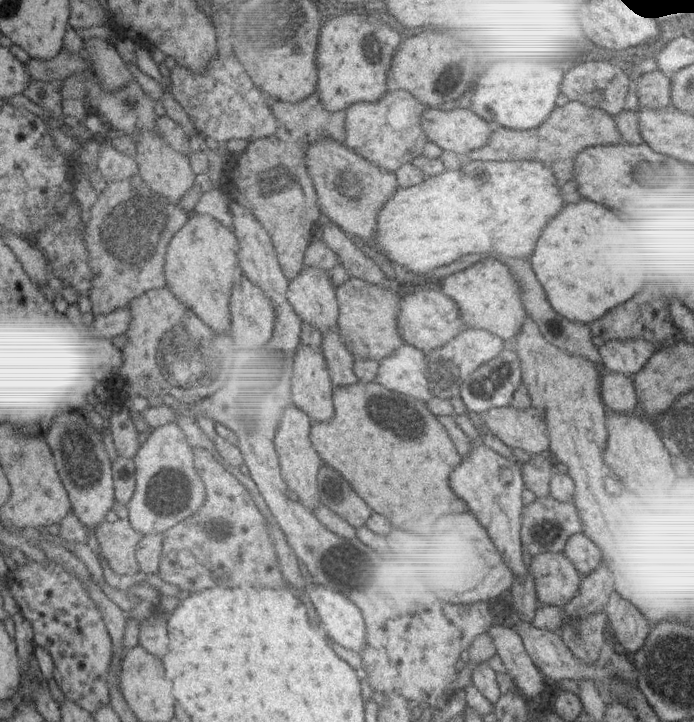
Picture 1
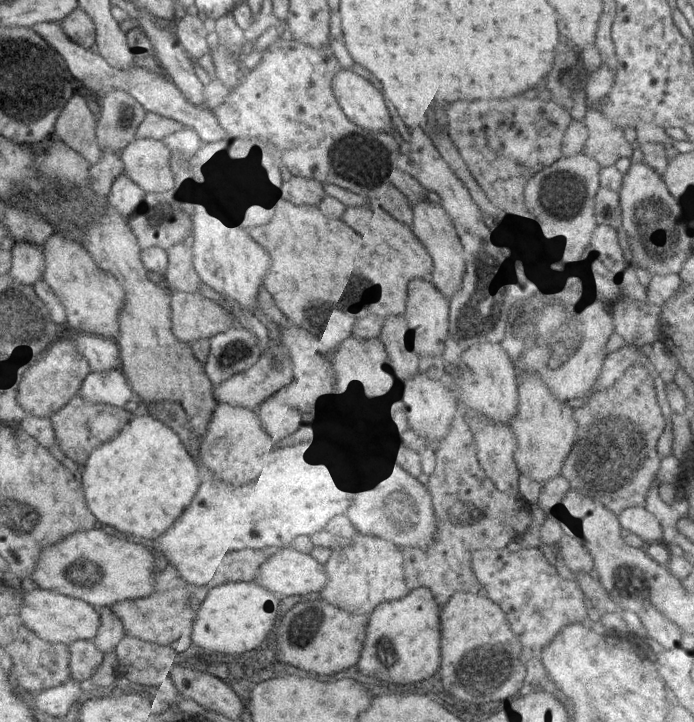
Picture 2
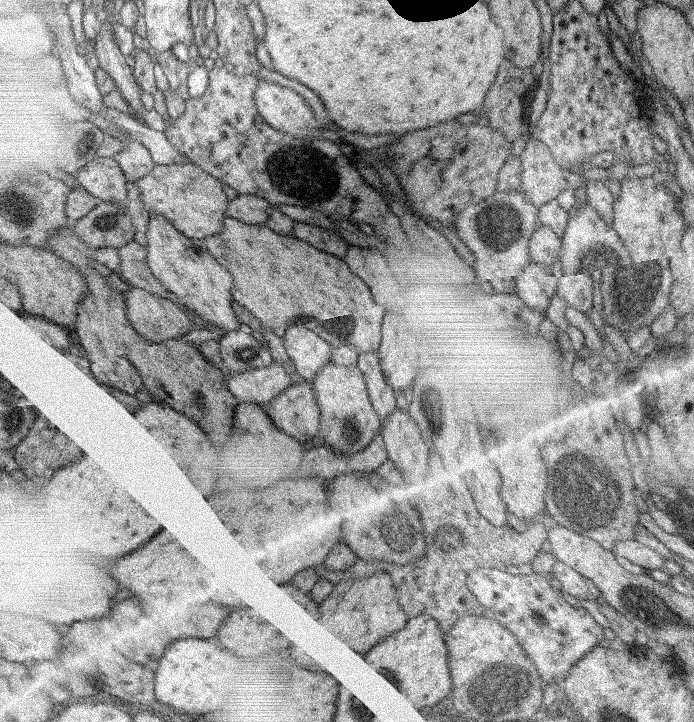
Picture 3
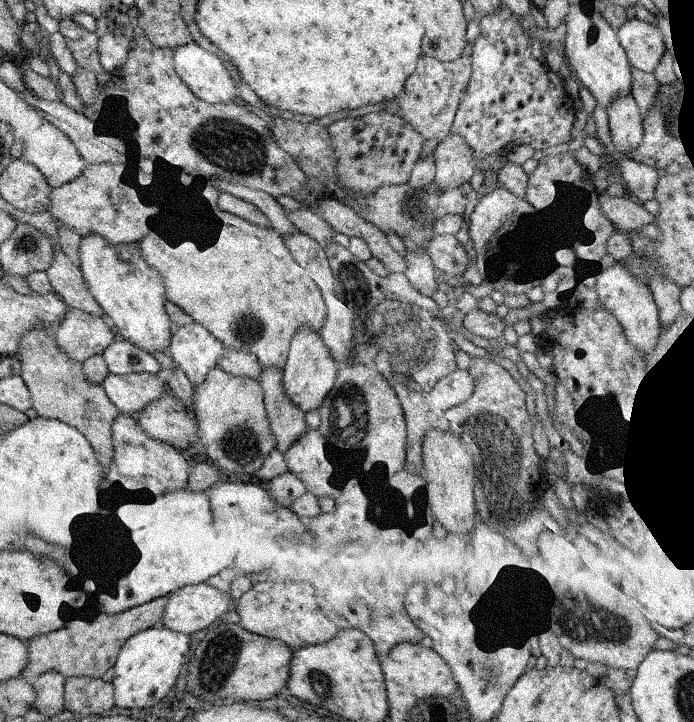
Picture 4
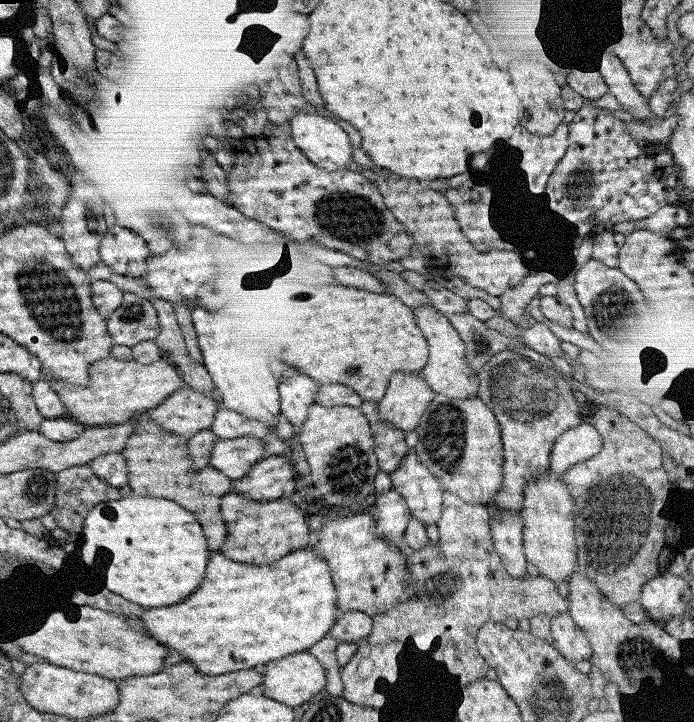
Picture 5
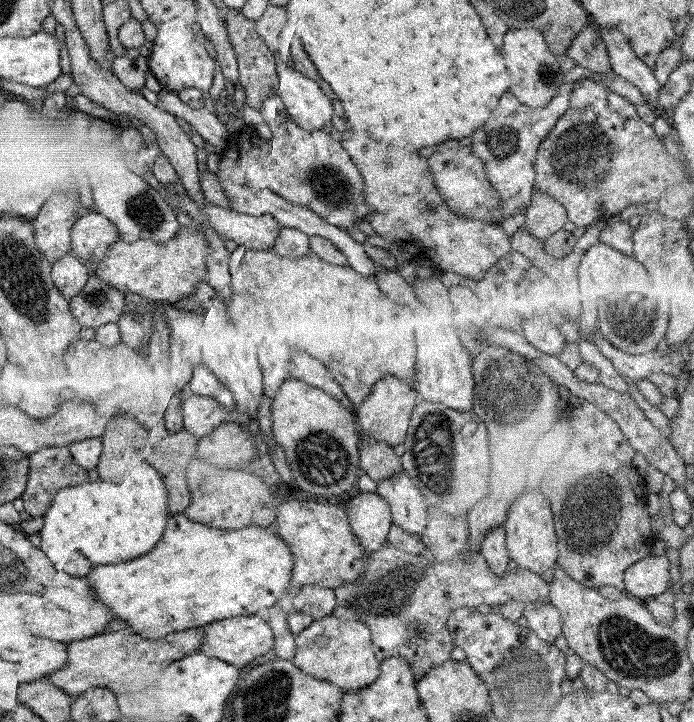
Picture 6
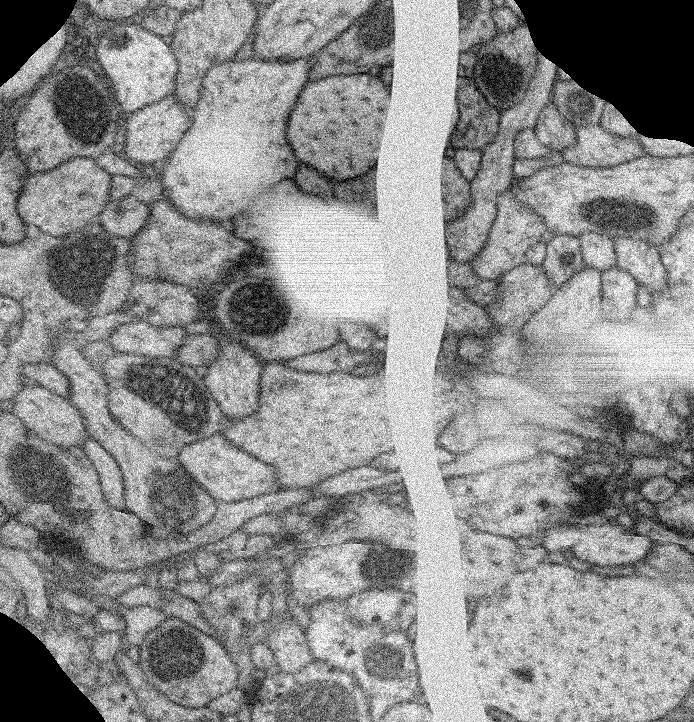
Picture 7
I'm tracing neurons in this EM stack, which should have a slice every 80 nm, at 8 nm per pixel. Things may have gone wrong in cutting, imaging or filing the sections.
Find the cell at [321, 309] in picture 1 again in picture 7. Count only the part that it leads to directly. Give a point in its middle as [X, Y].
[138, 338]

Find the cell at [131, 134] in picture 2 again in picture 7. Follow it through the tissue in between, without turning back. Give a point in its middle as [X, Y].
[639, 260]

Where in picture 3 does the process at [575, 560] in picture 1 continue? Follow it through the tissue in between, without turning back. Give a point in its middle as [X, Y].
[81, 203]

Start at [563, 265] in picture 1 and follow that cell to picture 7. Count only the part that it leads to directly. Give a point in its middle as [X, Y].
[339, 127]

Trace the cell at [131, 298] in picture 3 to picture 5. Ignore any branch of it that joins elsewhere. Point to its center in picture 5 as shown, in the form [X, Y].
[187, 412]

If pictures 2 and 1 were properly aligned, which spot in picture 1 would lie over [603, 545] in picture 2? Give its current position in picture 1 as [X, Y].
[154, 138]

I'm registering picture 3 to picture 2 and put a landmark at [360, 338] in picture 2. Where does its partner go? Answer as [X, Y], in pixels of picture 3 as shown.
[348, 367]

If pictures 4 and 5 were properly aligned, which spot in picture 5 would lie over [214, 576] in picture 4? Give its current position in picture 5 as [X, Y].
[321, 643]

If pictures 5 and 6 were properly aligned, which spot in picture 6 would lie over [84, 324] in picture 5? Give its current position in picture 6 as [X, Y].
[50, 298]

